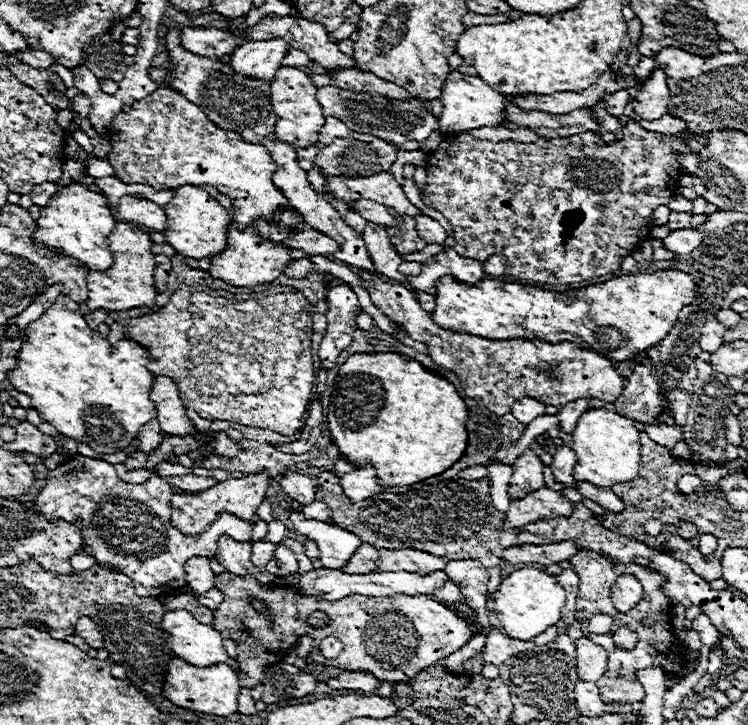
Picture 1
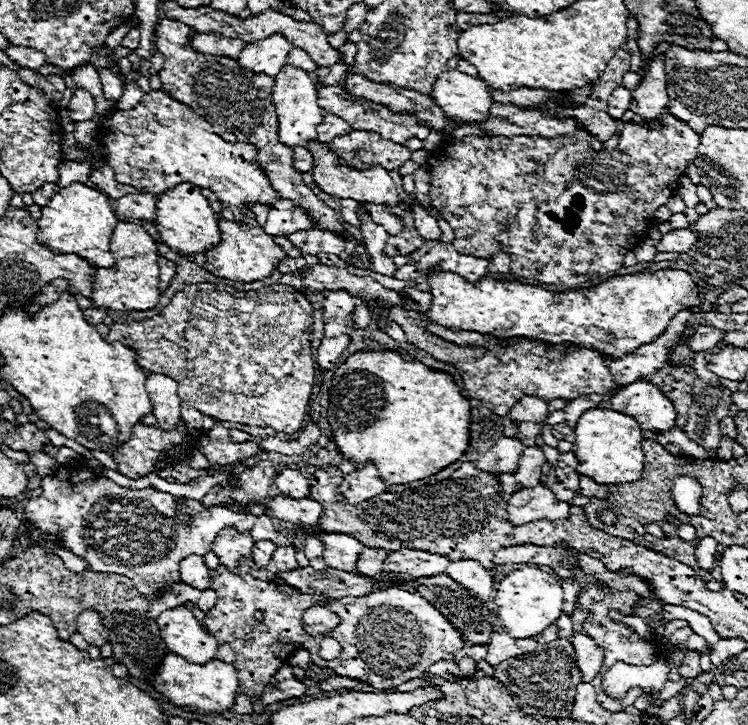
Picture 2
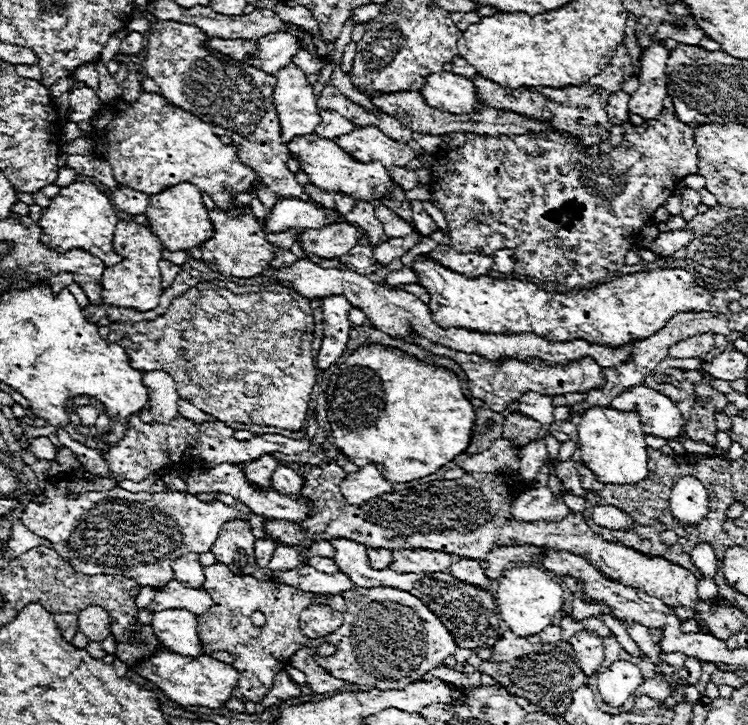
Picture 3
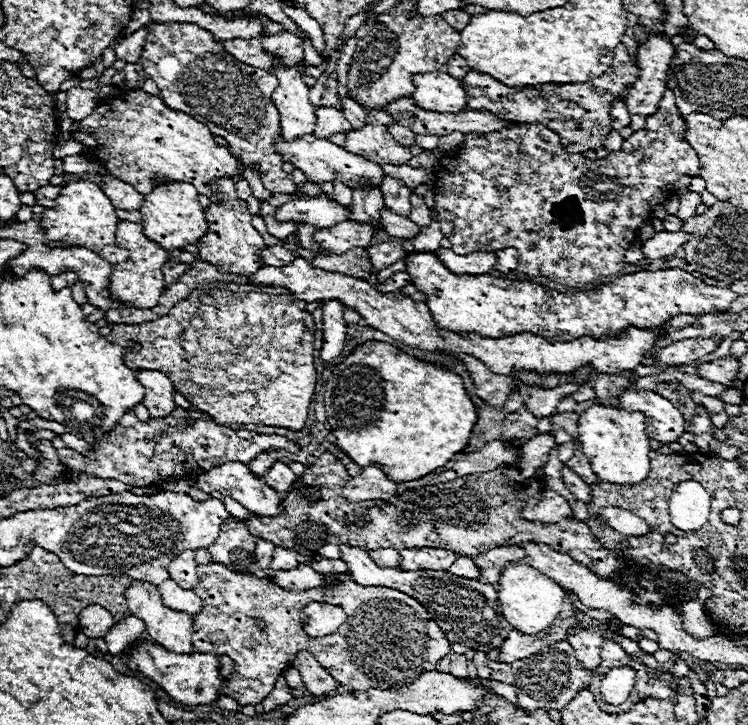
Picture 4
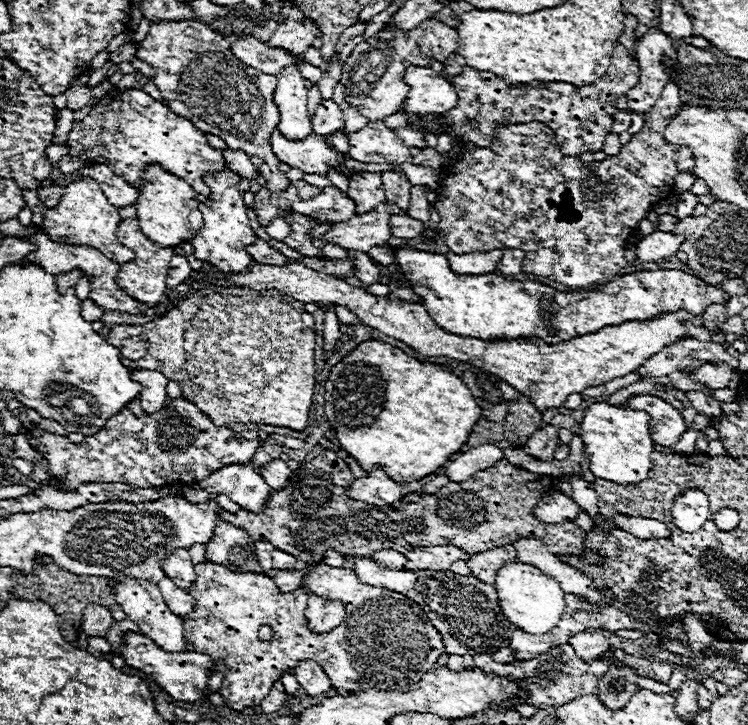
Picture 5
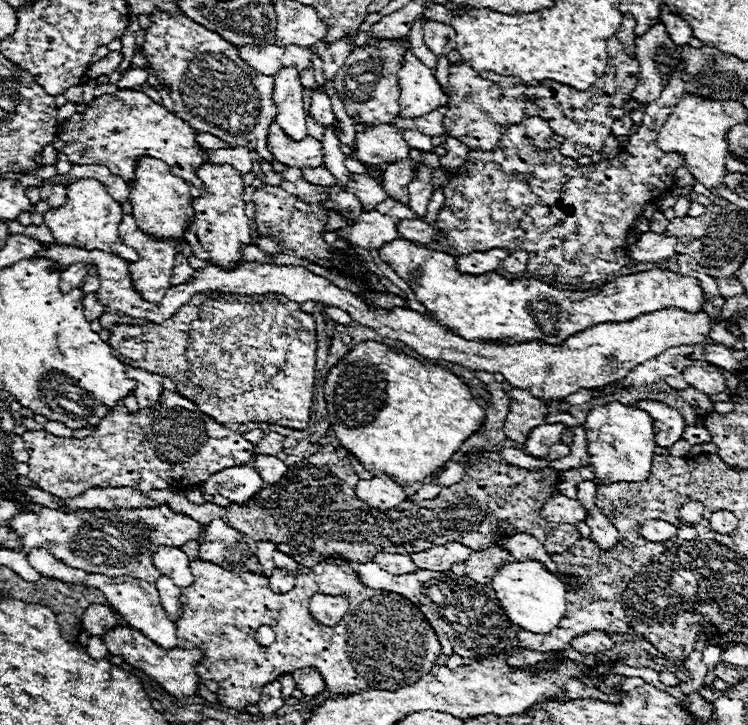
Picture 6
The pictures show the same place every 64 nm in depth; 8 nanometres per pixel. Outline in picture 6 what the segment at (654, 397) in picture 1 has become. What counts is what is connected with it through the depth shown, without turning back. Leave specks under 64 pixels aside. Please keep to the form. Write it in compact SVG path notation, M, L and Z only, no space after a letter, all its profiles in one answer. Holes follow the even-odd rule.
M642 400L642 402L638 402L638 406L640 406L640 410L648 410L648 414L652 414L658 446L670 448L674 442L678 442L682 438L686 422L678 410L662 404L662 402L656 402L656 400Z

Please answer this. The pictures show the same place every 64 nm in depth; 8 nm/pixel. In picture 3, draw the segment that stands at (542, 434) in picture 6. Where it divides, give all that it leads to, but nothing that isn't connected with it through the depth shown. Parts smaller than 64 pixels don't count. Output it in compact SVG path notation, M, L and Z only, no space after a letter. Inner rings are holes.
M534 440L528 446L520 448L520 468L518 474L524 480L536 480L538 470L548 464L548 452L546 452L546 442L544 440Z

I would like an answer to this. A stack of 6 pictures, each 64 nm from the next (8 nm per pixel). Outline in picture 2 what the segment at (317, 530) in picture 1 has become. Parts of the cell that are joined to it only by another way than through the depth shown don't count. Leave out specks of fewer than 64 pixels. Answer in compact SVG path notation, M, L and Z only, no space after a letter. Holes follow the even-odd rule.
M318 534L318 540L326 544L324 560L330 568L338 568L350 574L360 574L358 572L358 558L362 554L362 544L356 542L356 538L348 534Z

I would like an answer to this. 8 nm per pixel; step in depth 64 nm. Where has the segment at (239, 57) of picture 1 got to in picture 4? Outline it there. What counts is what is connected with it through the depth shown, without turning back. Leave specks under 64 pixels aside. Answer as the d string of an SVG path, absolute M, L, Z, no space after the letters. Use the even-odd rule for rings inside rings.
M280 30L272 36L262 36L260 42L264 50L278 54L284 60L284 66L294 66L304 58L304 38L288 30Z

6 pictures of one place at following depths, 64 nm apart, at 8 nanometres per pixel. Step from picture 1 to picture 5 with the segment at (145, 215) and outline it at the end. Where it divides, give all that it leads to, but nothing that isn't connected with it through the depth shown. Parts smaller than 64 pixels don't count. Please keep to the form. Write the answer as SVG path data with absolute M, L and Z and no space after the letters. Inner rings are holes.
M92 164L88 168L80 168L76 174L100 182L100 188L104 190L104 194L108 194L108 200L114 206L122 208L122 206L132 206L136 202L138 190L132 188L124 178L116 176L106 164Z

